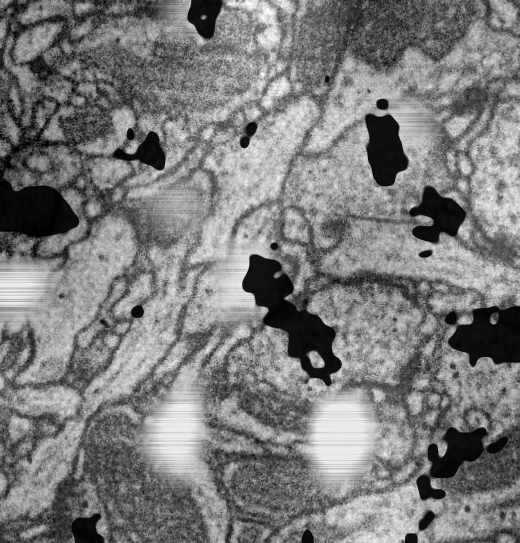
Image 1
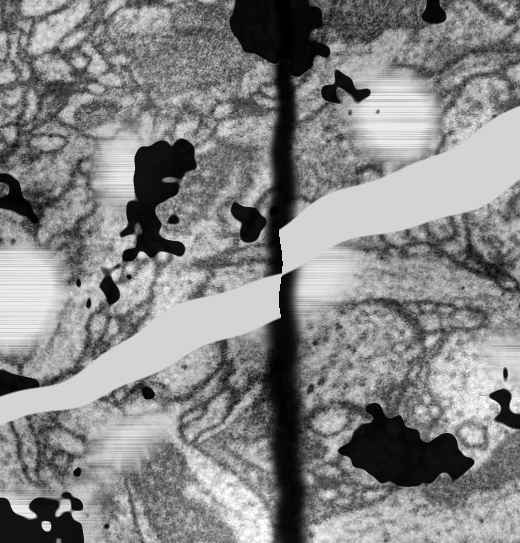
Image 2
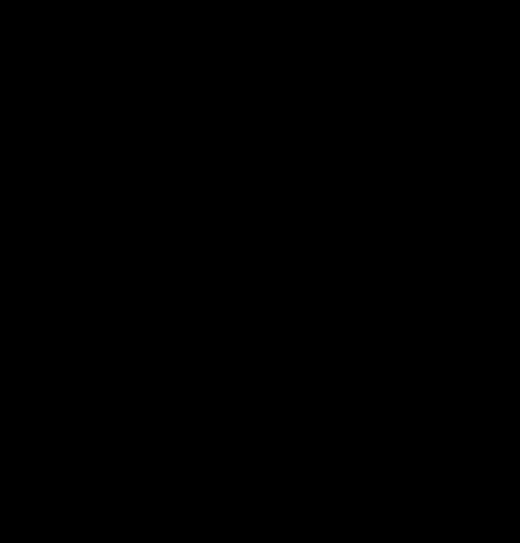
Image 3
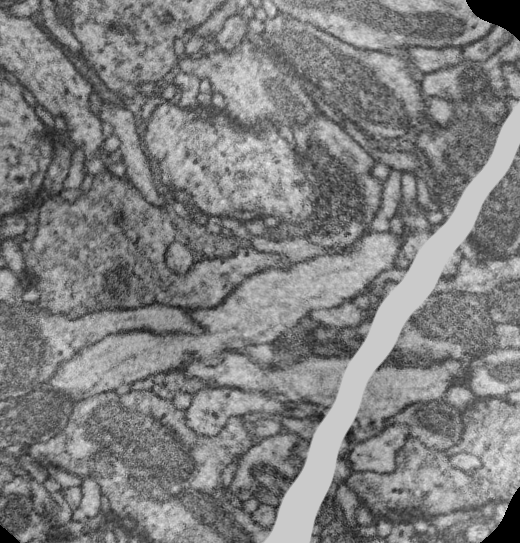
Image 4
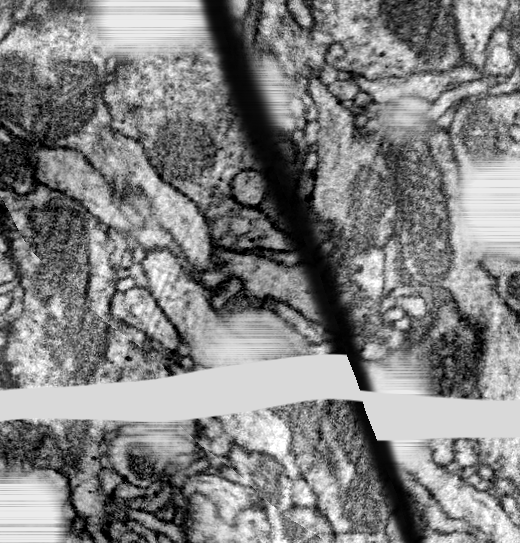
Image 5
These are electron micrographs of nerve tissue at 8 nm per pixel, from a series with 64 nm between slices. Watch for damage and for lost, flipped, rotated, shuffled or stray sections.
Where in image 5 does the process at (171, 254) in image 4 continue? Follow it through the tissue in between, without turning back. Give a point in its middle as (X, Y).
(250, 185)

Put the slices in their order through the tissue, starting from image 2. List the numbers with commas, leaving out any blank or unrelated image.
2, 1, 4, 5

